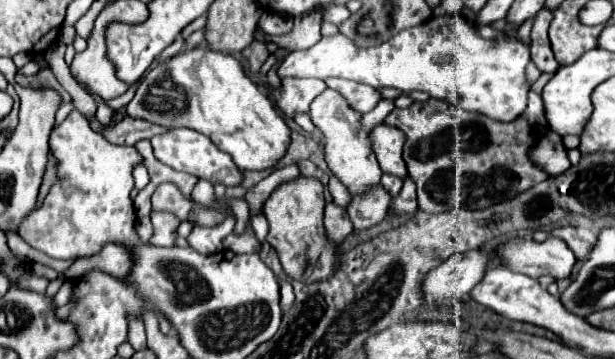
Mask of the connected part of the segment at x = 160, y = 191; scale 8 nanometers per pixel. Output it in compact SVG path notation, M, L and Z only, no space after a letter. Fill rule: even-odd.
M161 183L153 193L153 209L169 209L185 221L191 211L191 199L185 197L175 183Z

